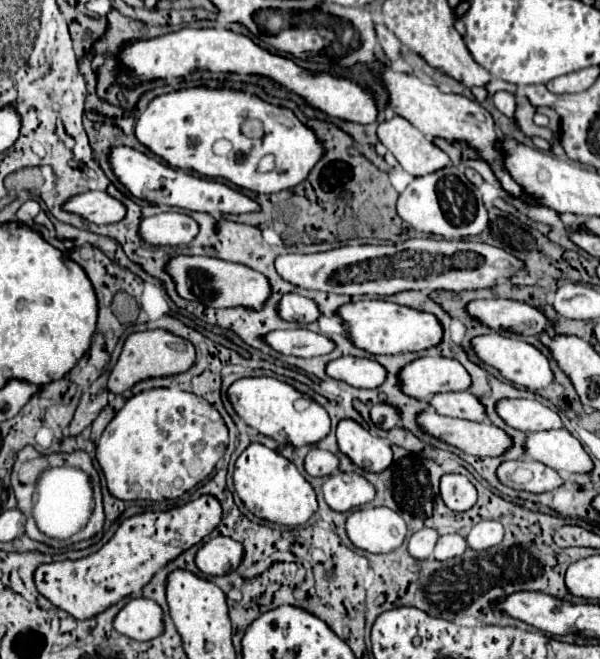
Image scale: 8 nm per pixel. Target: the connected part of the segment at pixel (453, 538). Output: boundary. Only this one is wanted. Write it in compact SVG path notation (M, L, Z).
M447 534L447 536L441 536L441 538L437 540L437 546L435 546L433 556L435 556L437 560L449 560L449 558L461 556L465 550L467 550L467 544L465 544L465 538L463 538L463 536Z

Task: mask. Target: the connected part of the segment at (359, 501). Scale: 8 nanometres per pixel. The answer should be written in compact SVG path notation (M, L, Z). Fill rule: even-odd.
M335 472L323 482L323 498L335 512L349 512L375 498L375 488L369 480L355 472Z

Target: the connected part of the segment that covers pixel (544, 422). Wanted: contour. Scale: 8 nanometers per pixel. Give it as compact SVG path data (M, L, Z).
M503 398L495 404L497 414L503 418L503 422L511 428L523 430L523 432L535 432L535 430L551 430L561 428L561 418L551 408L543 406L537 400L513 400Z

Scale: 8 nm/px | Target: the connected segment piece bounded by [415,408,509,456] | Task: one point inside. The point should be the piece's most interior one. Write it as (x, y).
(476, 438)

